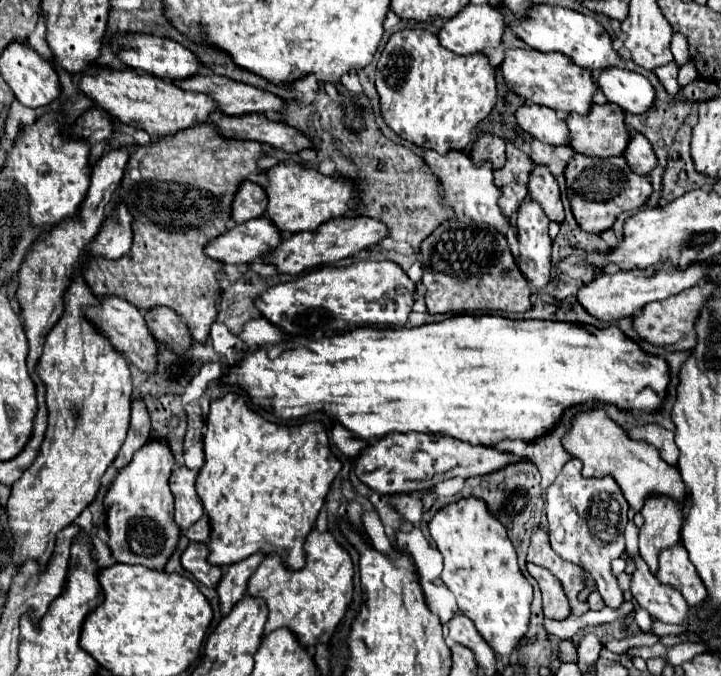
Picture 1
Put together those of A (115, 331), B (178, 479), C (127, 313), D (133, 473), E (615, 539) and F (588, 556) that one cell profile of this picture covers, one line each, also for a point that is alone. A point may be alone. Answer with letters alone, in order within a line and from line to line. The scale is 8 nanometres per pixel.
A C
B
D
E F

